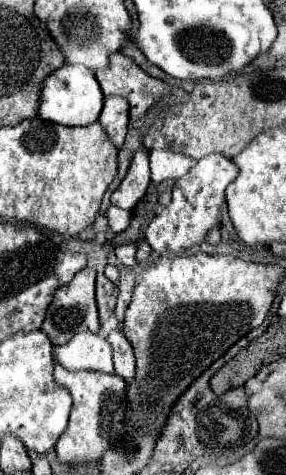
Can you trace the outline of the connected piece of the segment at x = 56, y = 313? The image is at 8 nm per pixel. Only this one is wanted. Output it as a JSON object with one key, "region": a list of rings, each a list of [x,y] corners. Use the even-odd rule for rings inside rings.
{"region":[[[86,267],[78,271],[70,283],[60,285],[58,291],[54,293],[54,299],[46,311],[46,319],[40,327],[40,331],[44,331],[50,337],[52,345],[64,345],[76,333],[82,333],[82,331],[98,333],[100,323],[98,323],[98,309],[96,309],[96,299],[94,299],[94,281],[96,281],[96,271]]]}

